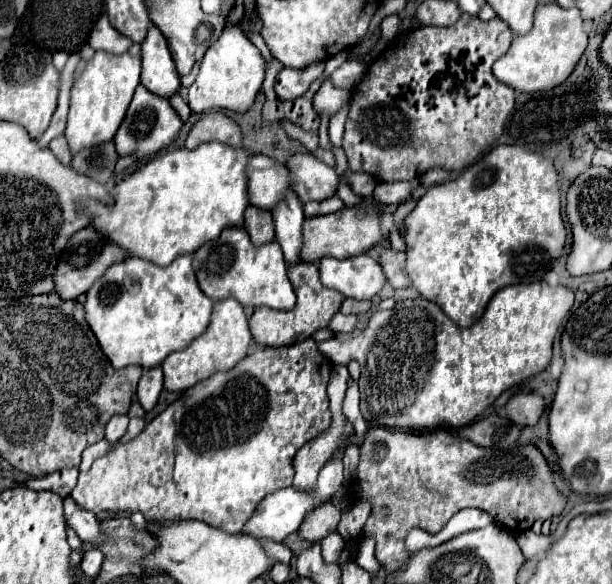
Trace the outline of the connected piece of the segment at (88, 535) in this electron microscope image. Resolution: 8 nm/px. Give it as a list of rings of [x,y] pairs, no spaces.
[[[71,497],[63,499],[63,517],[65,517],[65,523],[77,533],[77,537],[83,543],[87,543],[87,541],[101,543],[101,541],[105,541],[107,535],[101,533],[99,519],[91,511],[81,509]]]

